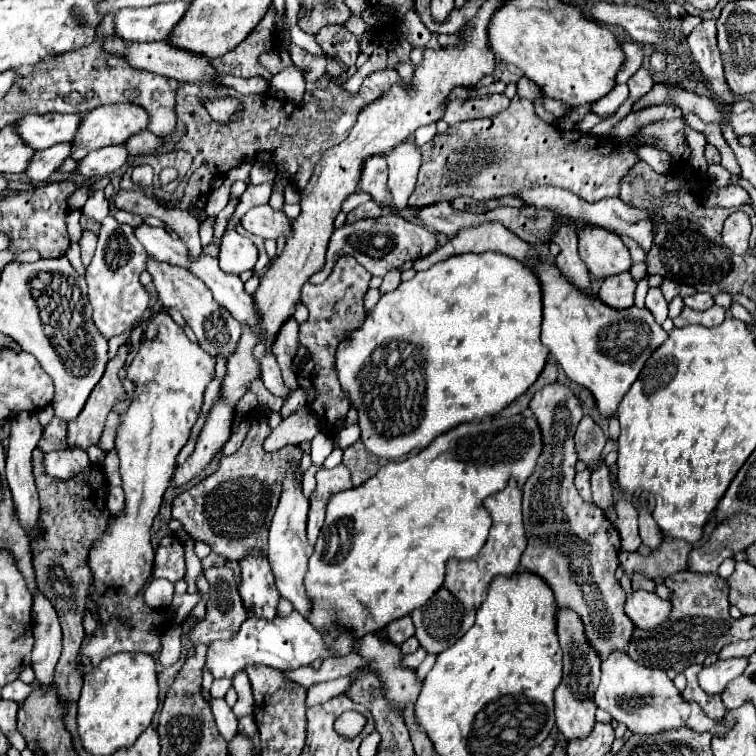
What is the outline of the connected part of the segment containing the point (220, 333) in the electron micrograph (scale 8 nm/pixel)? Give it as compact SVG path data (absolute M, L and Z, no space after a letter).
M150 258L148 272L152 274L152 282L158 290L162 304L174 306L182 312L184 320L188 322L188 326L196 334L198 344L214 356L224 354L228 358L238 344L238 338L240 338L240 332L242 332L240 322L234 320L228 310L218 306L216 300L212 298L212 294L208 292L208 288L204 288L204 284L200 284L200 280L196 276L192 276L188 270L178 268L178 266L170 266L170 264L164 264L164 262L156 262L156 260Z

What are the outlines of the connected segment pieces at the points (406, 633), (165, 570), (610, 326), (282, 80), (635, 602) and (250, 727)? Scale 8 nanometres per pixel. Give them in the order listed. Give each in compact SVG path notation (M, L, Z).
M404 616L400 620L394 620L392 624L386 626L390 640L394 640L398 646L404 644L404 640L408 640L414 634L414 626L412 626L412 618Z
M176 536L162 538L156 560L154 560L154 578L166 578L170 582L182 580L186 574L184 564L184 546Z
M540 262L538 266L530 266L540 282L542 282L542 313L543 320L541 325L541 342L544 346L548 346L550 354L560 362L562 370L566 372L566 376L588 388L596 400L596 408L598 412L608 420L616 414L620 400L624 398L624 394L628 392L628 388L634 384L634 380L638 378L644 362L648 360L648 356L668 338L668 334L662 330L660 324L656 324L656 320L652 318L652 314L646 308L628 308L628 310L614 310L608 308L606 304L600 302L598 296L586 296L580 290L576 290L554 264L548 262Z
M286 68L280 70L272 80L270 80L270 88L274 90L282 90L286 94L288 100L294 100L294 104L302 102L302 94L304 94L304 74L298 68Z
M632 590L632 594L628 594L626 598L624 608L626 608L626 616L634 622L634 626L642 630L656 628L670 614L670 602L646 590Z
M244 716L244 718L239 719L238 732L250 736L250 739L258 747L260 745L258 728L256 728L256 722L252 716Z

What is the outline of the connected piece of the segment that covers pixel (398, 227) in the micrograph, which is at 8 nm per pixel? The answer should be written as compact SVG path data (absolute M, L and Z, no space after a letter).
M390 212L378 218L364 218L358 220L354 224L344 224L342 228L336 228L330 244L328 244L328 252L326 252L326 264L320 272L316 272L310 282L312 284L322 284L326 280L326 276L332 272L336 260L344 254L354 256L372 276L384 276L386 272L400 268L404 262L414 262L420 256L430 254L432 250L436 250L436 236L426 232L424 226L416 226L410 224L408 220L404 220L402 216Z

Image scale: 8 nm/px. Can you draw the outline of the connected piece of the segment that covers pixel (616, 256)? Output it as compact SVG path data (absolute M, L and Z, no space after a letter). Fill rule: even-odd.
M596 226L586 228L578 240L580 258L588 272L596 278L608 278L620 272L628 272L632 258L620 236Z

